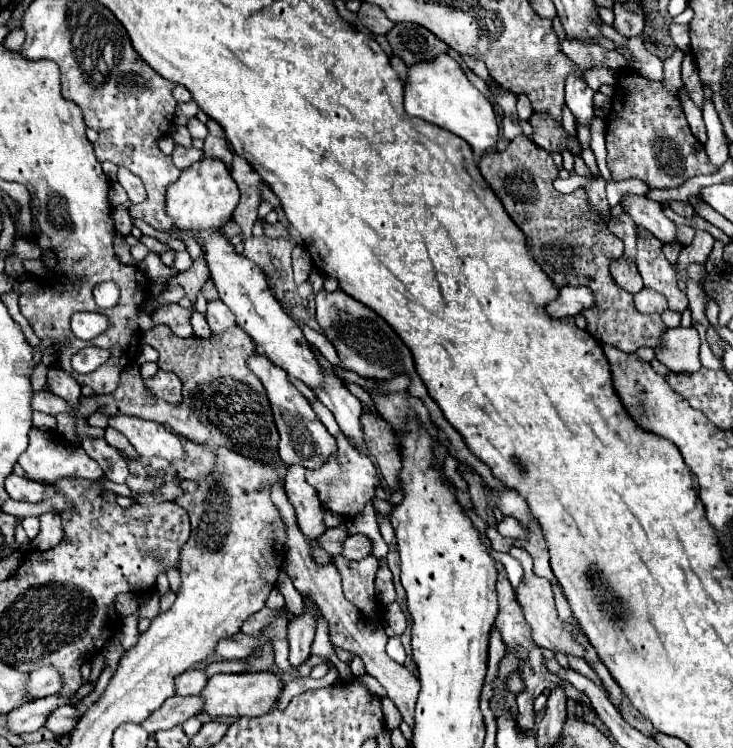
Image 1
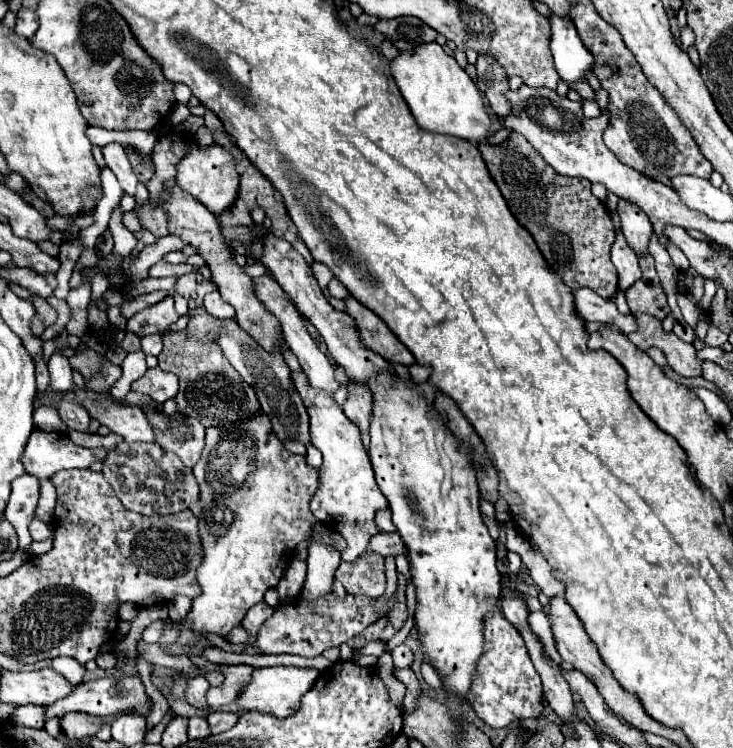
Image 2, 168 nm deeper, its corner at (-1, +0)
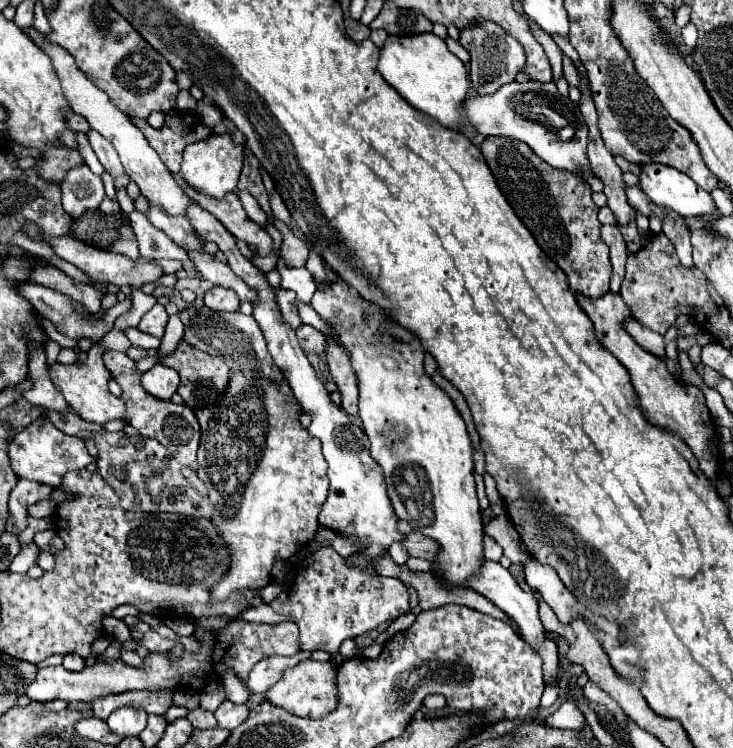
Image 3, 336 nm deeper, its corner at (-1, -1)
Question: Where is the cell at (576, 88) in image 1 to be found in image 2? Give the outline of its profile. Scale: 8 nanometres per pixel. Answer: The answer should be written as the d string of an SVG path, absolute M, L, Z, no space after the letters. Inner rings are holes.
M549 16L551 22L551 52L559 76L567 82L585 80L585 72L593 68L591 52L583 46L573 22L567 16Z

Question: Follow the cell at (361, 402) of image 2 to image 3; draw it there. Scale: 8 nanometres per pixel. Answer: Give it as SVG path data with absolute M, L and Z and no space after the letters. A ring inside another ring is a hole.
M329 339L329 347L327 347L327 365L331 371L333 381L337 383L339 391L341 391L341 407L347 415L357 417L359 415L359 387L357 387L357 375L351 367L351 359L345 351L345 347L341 347L337 341Z

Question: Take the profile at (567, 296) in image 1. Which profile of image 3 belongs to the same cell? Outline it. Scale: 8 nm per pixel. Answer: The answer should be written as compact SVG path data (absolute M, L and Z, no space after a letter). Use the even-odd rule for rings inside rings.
M625 319L623 321L623 329L649 353L655 353L657 357L665 359L665 349L663 349L663 337L639 323L635 323L635 319Z

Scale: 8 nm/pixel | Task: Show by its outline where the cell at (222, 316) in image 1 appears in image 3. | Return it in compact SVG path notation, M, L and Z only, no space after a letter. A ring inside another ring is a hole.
M213 287L205 293L205 305L213 311L237 311L239 309L239 297L225 287Z

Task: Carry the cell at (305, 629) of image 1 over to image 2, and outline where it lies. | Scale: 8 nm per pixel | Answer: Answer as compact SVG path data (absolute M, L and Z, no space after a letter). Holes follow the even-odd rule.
M311 544L307 556L307 580L303 584L303 598L319 598L331 590L335 570L341 562L341 554L335 548Z

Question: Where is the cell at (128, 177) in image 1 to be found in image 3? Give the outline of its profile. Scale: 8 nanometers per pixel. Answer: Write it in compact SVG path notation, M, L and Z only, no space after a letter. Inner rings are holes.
M89 131L87 137L89 137L89 143L91 143L95 155L99 157L101 165L105 167L105 171L107 171L113 179L123 177L123 175L125 175L125 169L123 169L123 165L121 165L121 161L119 161L119 155L117 155L115 147L113 147L107 139L103 139L97 131Z

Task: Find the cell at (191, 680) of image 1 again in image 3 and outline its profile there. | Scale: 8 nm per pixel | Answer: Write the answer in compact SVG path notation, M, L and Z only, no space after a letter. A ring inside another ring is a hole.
M201 707L189 711L187 719L193 723L193 727L217 727L215 715L211 711L207 711L207 709L201 709Z

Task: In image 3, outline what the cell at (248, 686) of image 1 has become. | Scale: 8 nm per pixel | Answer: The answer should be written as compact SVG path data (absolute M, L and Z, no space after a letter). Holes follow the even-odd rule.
M305 659L299 665L285 669L281 679L267 689L265 699L297 717L323 717L327 711L335 709L335 669L333 663Z

